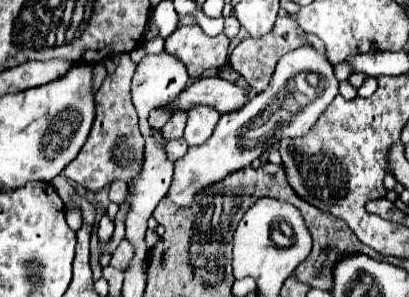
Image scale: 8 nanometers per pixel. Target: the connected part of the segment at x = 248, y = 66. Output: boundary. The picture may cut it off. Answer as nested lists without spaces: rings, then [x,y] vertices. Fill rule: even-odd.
[[[279,18],[273,32],[261,38],[245,38],[233,52],[231,52],[231,68],[237,70],[253,90],[257,92],[265,92],[265,88],[271,82],[271,76],[275,72],[275,64],[279,62],[281,56],[285,56],[285,52],[301,48],[301,46],[309,46],[309,42],[305,40],[305,32],[299,28],[299,24],[291,18]]]

